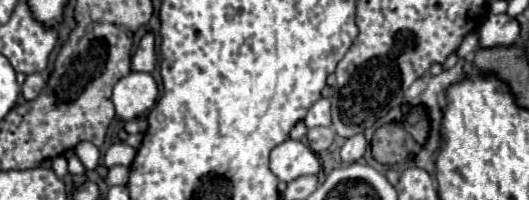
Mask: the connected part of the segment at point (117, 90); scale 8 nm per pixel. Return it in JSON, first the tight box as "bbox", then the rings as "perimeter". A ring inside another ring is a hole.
{"bbox":[111,72,157,122],"perimeter":[[[131,72],[115,84],[111,100],[115,104],[117,118],[129,122],[153,108],[157,100],[157,84],[151,74]]]}

